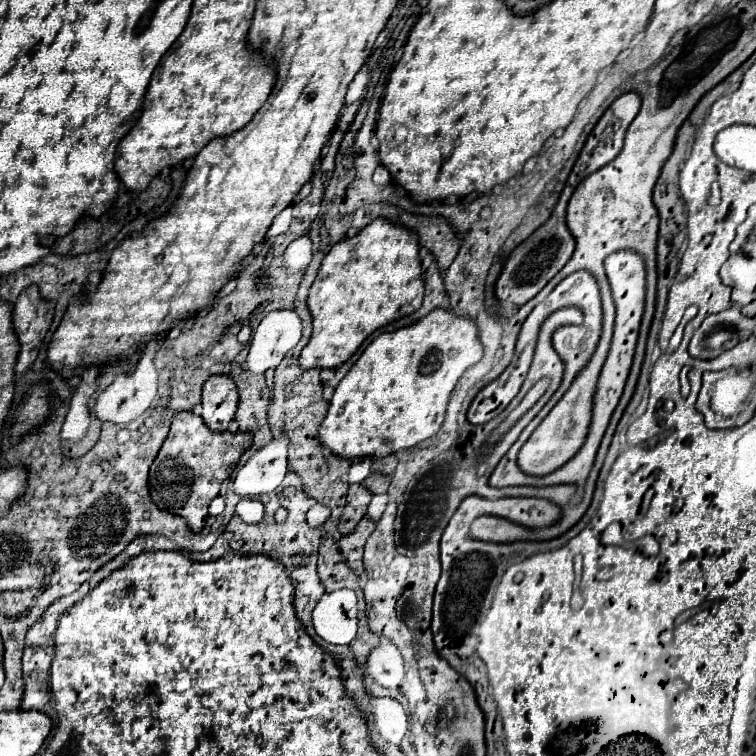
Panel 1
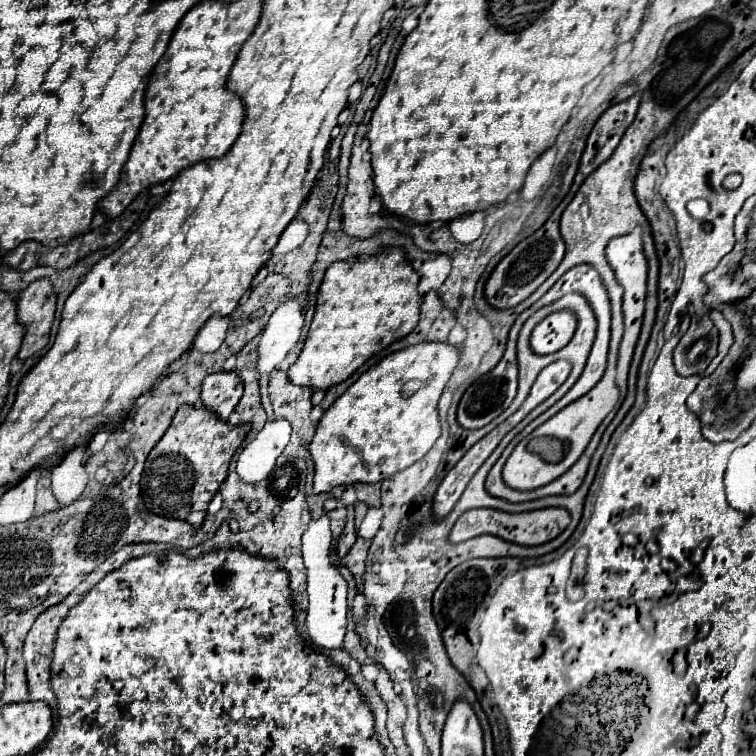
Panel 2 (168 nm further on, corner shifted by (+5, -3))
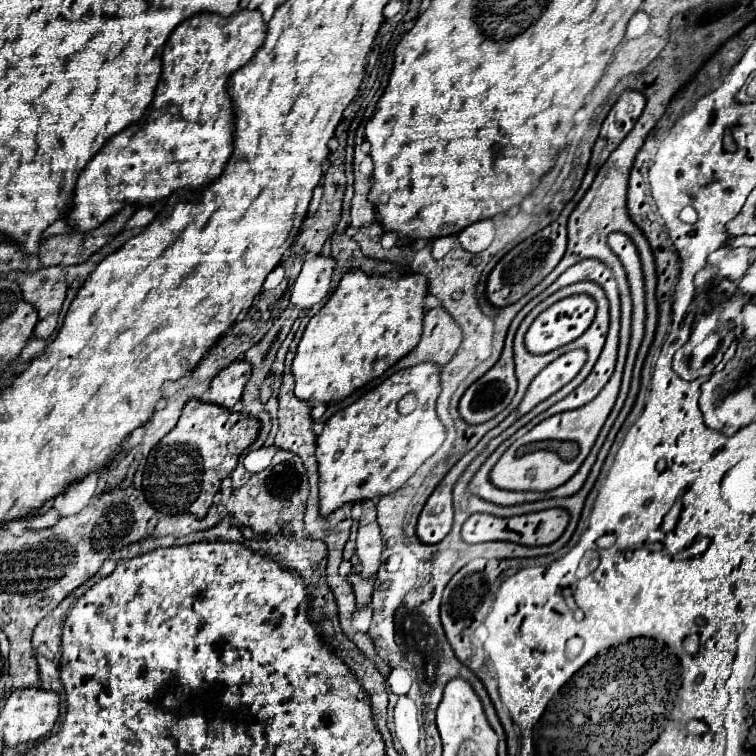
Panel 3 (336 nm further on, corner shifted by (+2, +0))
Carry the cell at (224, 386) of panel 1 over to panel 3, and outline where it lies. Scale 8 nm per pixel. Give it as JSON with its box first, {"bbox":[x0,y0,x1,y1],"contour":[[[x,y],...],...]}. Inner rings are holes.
{"bbox":[210,360,250,408],"contour":[[[246,360],[232,362],[228,368],[224,368],[210,386],[210,402],[222,408],[232,408],[246,386],[250,378],[250,364]]]}

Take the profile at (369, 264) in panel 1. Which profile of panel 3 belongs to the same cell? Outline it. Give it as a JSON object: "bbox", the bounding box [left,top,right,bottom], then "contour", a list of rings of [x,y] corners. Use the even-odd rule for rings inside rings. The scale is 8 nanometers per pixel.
{"bbox":[292,270,426,404],"contour":[[[362,270],[346,272],[336,292],[308,322],[292,364],[296,378],[294,396],[310,404],[334,404],[374,378],[416,348],[422,336],[426,278],[406,274],[396,280],[366,276]]]}

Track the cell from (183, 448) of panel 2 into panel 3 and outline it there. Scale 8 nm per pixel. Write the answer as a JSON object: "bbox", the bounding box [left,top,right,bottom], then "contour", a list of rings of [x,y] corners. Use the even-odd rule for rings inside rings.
{"bbox":[142,400,260,516],"contour":[[[188,400],[178,424],[160,440],[148,456],[142,488],[150,506],[158,512],[192,512],[206,516],[220,484],[236,468],[238,456],[258,438],[260,422],[242,412],[222,410],[216,422],[216,406],[202,400]],[[216,456],[222,462],[216,462]],[[202,464],[202,468],[200,468]]]}

